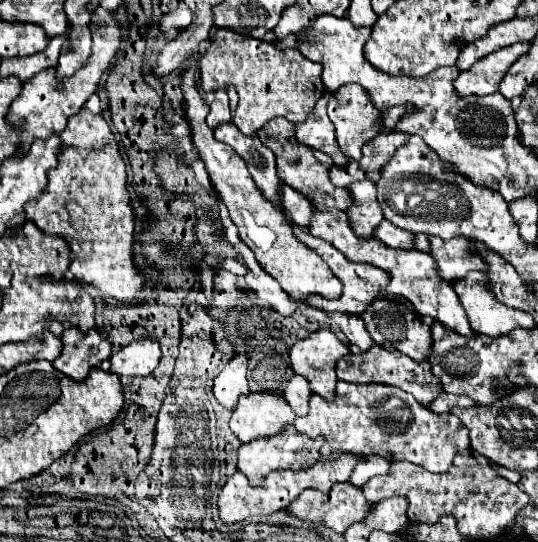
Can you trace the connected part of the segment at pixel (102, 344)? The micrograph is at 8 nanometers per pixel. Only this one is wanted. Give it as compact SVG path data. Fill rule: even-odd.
M78 327L66 329L62 333L62 343L64 349L52 365L74 381L82 381L92 367L110 359L112 353L112 343L104 333L100 333L100 329L92 329L88 333L82 333Z

